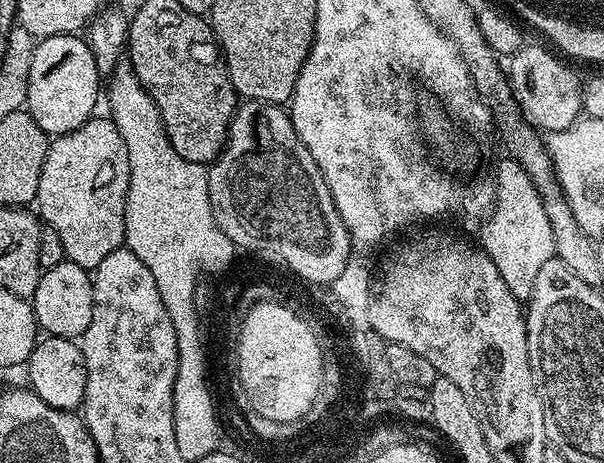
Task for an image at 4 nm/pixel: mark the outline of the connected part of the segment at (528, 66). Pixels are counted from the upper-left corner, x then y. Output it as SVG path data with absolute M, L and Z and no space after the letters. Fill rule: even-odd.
M525 43L506 61L508 81L516 92L516 101L528 120L540 131L569 129L581 116L584 103L582 77L571 69L573 66L567 60L552 53L547 53L540 45Z

